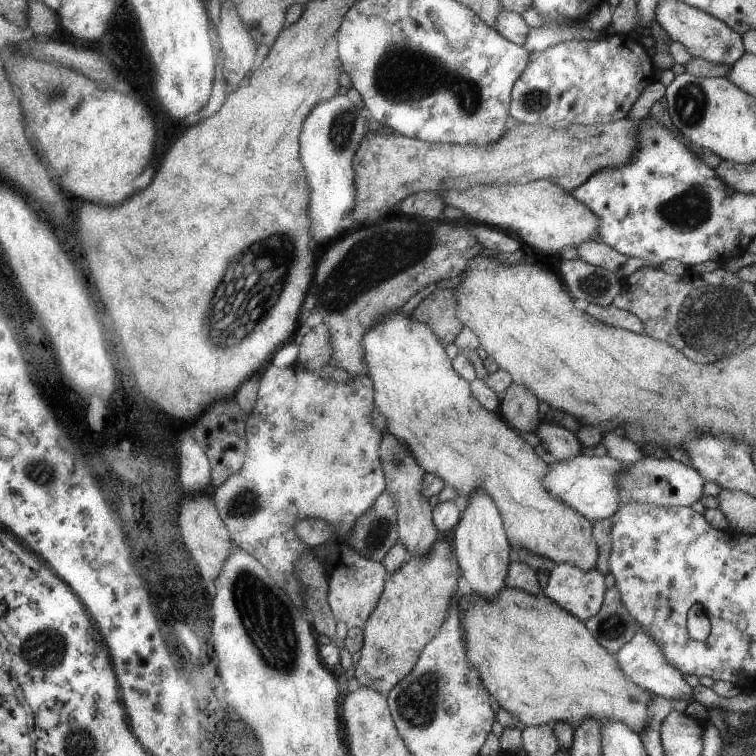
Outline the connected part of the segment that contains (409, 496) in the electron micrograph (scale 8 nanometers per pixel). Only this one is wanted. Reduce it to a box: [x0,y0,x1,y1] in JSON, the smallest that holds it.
[379,432,438,556]

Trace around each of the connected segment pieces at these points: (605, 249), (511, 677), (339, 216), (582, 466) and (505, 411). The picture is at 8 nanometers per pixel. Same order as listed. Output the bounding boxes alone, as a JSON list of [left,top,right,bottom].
[[576,241,629,274],[457,586,652,733],[299,95,368,245],[544,454,625,522],[499,382,543,432]]

